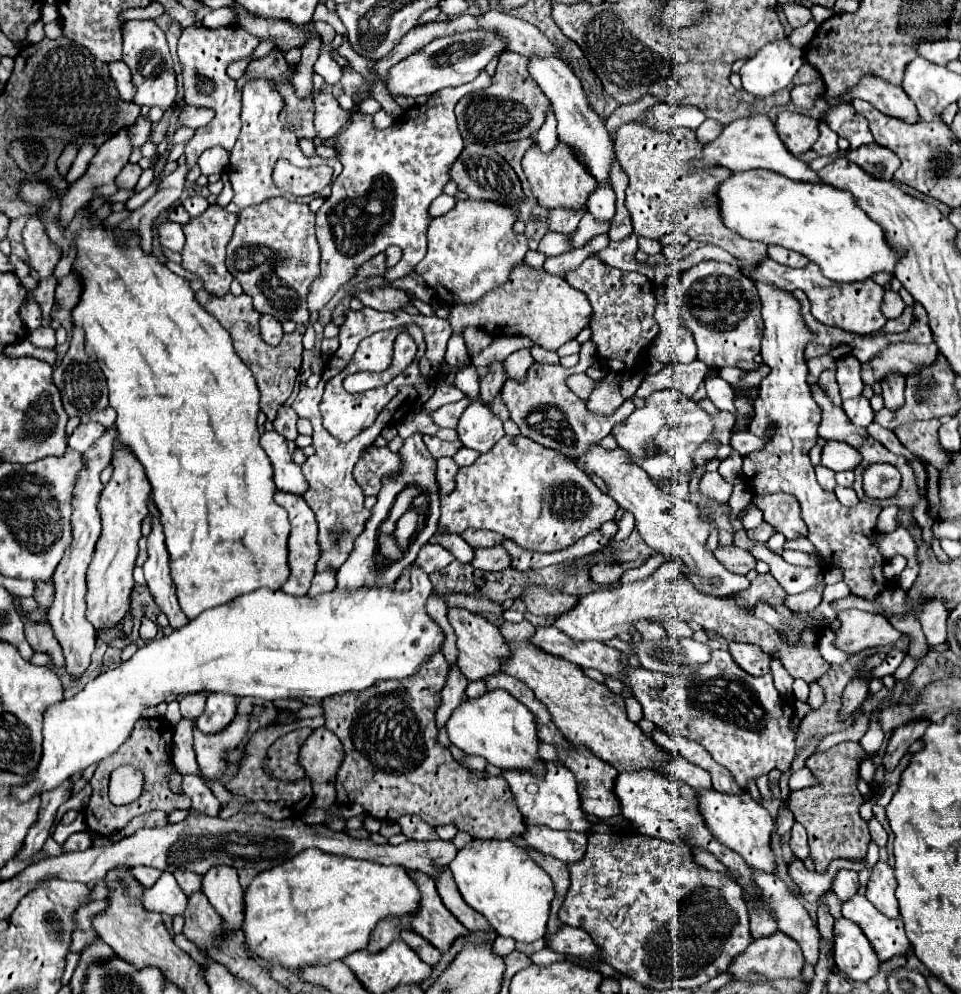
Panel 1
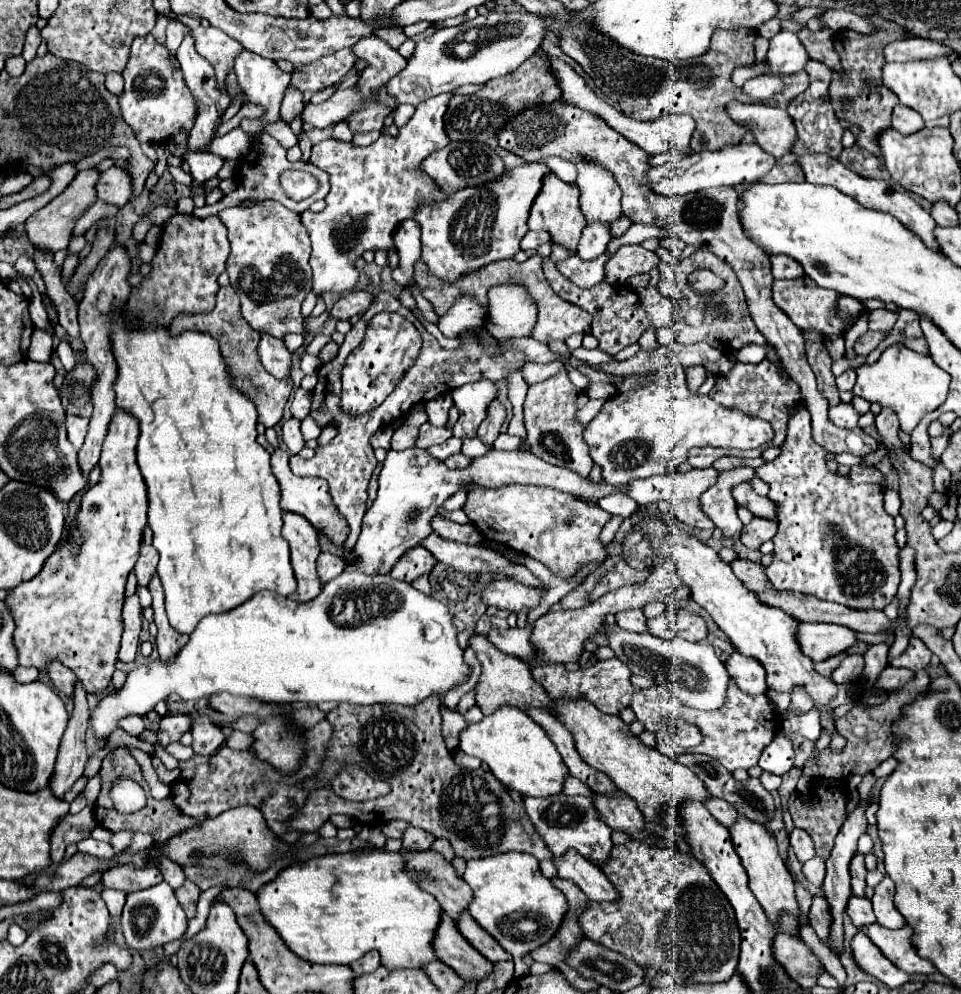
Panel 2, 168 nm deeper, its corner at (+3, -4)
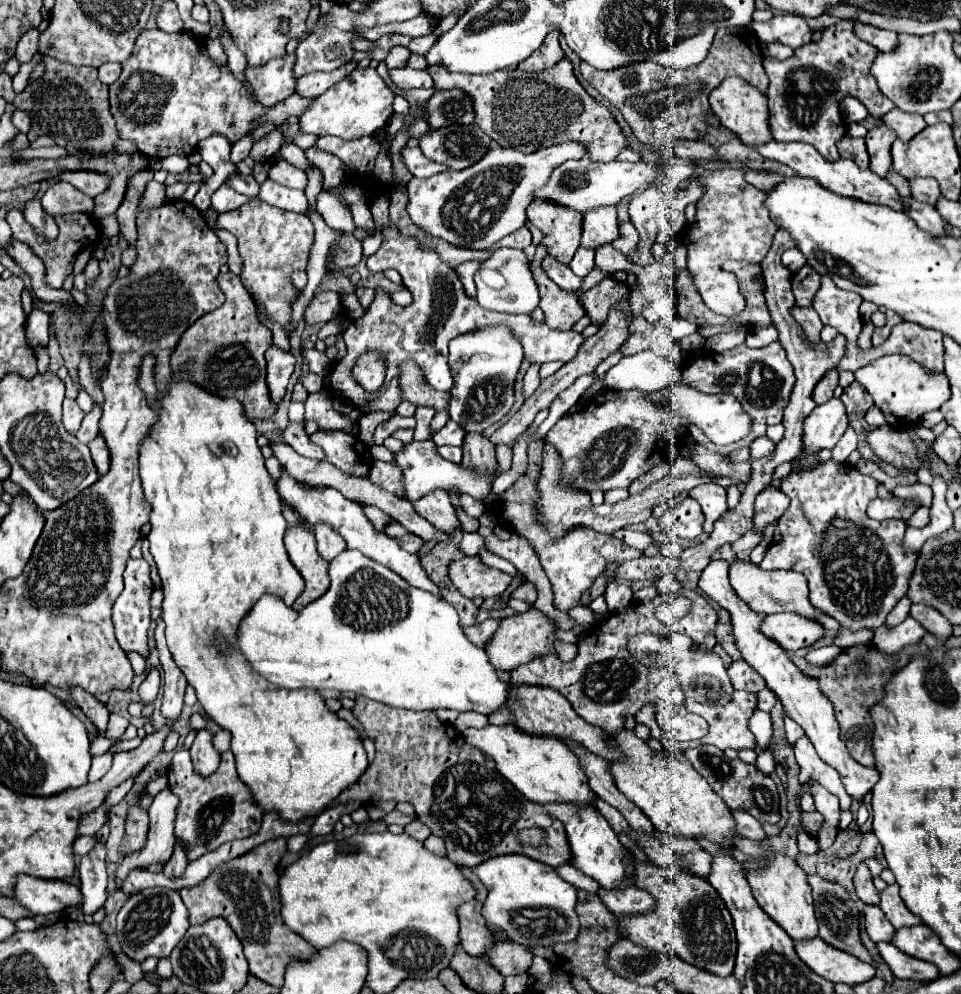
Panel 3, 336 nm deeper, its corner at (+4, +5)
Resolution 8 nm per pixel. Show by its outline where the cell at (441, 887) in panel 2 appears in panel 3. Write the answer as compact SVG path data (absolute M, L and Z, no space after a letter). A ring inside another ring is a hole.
M476 898L456 908L460 922L460 940L464 944L464 950L468 950L468 954L472 956L486 956L484 952L492 944L492 934L488 934L488 926L480 910L482 902L478 902Z

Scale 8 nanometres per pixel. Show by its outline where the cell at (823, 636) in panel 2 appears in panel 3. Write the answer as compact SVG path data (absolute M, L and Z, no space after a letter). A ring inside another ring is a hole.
M788 612L766 616L762 624L762 632L768 638L776 640L788 652L808 648L826 634L820 622L798 614L788 614Z

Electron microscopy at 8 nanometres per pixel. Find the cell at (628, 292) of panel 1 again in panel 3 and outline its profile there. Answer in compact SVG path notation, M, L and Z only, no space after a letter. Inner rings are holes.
M610 274L594 288L590 288L586 292L576 290L574 294L576 294L580 306L584 306L584 312L592 320L592 324L600 326L600 324L604 324L604 318L608 318L612 306L616 302L622 302L628 298L630 288L628 288L628 284L616 280L616 277Z

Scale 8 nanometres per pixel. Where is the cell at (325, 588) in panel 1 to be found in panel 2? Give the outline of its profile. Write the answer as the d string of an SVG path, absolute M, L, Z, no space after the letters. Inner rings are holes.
M323 551L317 559L317 573L321 577L323 583L327 583L329 579L333 579L337 573L341 573L345 569L345 559L329 553L329 551Z

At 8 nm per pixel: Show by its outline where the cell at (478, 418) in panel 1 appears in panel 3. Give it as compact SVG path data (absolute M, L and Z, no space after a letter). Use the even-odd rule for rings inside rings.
M504 326L476 330L476 332L468 332L468 334L462 334L462 336L454 338L450 342L450 356L448 356L448 364L450 364L452 376L454 376L454 386L450 390L452 398L450 398L450 406L448 406L448 412L450 412L452 420L458 422L466 432L482 432L490 424L494 424L502 416L506 416L508 410L514 404L514 378L516 378L516 372L518 372L520 362L522 362L522 346L510 334L510 330L504 328ZM478 390L484 390L486 402L480 402L476 398L476 392Z

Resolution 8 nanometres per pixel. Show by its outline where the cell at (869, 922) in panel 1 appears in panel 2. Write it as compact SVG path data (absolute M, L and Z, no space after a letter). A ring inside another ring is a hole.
M873 923L865 927L865 935L883 951L883 955L893 961L897 967L901 967L905 973L921 973L921 975L933 975L937 973L935 965L929 959L919 957L915 945L911 943L913 929L907 925L903 929L887 929L879 923Z

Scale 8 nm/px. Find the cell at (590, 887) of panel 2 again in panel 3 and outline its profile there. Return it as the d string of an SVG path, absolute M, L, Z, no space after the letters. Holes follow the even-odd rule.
M628 886L628 888L620 888L620 890L600 888L598 896L606 904L606 908L610 912L614 912L616 916L642 914L644 910L650 910L654 906L654 898L636 886Z

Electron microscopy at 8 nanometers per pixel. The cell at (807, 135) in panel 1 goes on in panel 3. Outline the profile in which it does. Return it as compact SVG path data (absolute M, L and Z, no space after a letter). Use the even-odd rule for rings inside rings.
M738 76L726 78L720 86L716 86L710 92L710 102L712 102L712 110L718 116L720 124L734 130L746 146L756 148L756 146L764 146L764 142L774 140L772 132L768 130L768 100L766 100L766 94L758 92L746 80L742 80Z

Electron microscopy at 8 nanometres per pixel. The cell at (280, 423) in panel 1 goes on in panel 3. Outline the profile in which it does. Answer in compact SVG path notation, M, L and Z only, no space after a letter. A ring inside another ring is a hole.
M288 422L288 426L286 426L282 438L284 438L284 442L288 442L298 454L302 454L302 456L306 456L306 458L314 458L314 460L322 460L322 458L324 458L324 452L310 442L308 434L304 432L304 424L300 424L300 422Z

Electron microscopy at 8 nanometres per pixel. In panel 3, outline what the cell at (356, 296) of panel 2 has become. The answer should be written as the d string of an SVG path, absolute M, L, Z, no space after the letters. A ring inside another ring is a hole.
M320 292L312 298L312 302L306 308L306 322L316 324L316 322L330 322L342 314L342 296L336 292Z

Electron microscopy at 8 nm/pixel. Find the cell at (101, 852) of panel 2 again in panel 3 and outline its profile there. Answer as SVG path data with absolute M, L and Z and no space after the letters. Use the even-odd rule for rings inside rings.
M98 840L96 846L80 858L80 890L84 894L84 914L94 914L106 902L106 846Z

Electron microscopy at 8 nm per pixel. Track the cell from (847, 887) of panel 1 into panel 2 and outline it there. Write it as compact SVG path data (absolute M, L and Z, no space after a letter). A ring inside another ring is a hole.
M851 897L849 903L847 903L847 915L851 917L853 925L861 931L863 927L875 923L875 913L871 909L871 901L869 899L857 899L857 897Z

